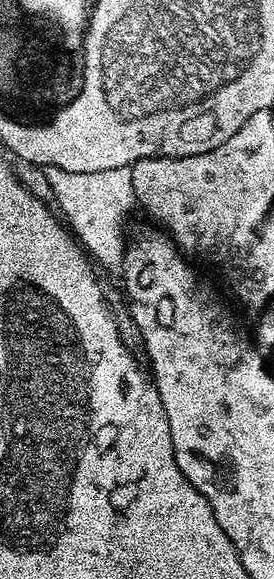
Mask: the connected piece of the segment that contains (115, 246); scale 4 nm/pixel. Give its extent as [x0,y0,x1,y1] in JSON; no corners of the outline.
[44,166,135,270]

